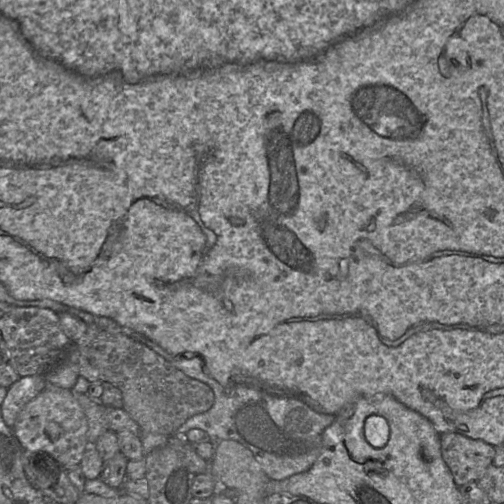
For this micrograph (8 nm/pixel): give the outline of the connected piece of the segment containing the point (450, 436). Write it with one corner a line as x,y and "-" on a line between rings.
447,432
439,436
441,455
455,484
460,487
469,482
477,482
492,463
495,448
483,440
459,433

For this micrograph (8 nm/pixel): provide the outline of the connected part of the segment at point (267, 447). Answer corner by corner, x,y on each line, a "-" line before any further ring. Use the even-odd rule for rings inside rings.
197,356
169,362
187,376
207,384
214,393
213,406
186,420
175,436
185,438
189,430
200,428
209,435
215,449
222,440
235,440
253,453
270,480
285,480
303,473
318,459
323,431
334,422
334,415
319,413
294,397
272,395
245,385
224,387
203,371

